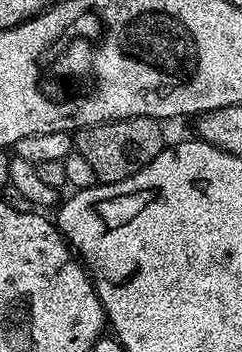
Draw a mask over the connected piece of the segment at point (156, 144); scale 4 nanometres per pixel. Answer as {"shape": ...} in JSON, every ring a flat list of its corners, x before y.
{"shape":[[123,118,113,122,99,122,97,126,85,126,74,134,74,150,94,168,97,183,121,182,134,176,154,156,164,150,166,139,159,121,154,118]]}

